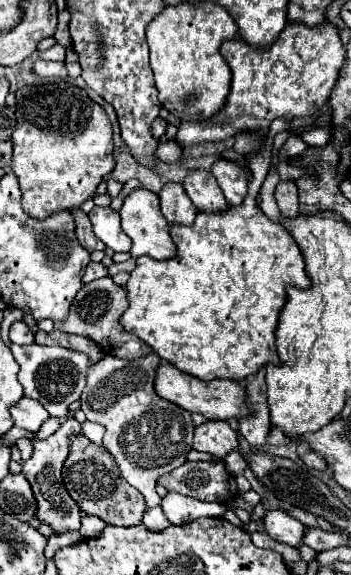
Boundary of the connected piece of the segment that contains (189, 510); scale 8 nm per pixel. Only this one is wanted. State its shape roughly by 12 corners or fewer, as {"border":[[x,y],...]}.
{"border":[[167,493],[161,509],[171,525],[223,517],[227,505]]}

